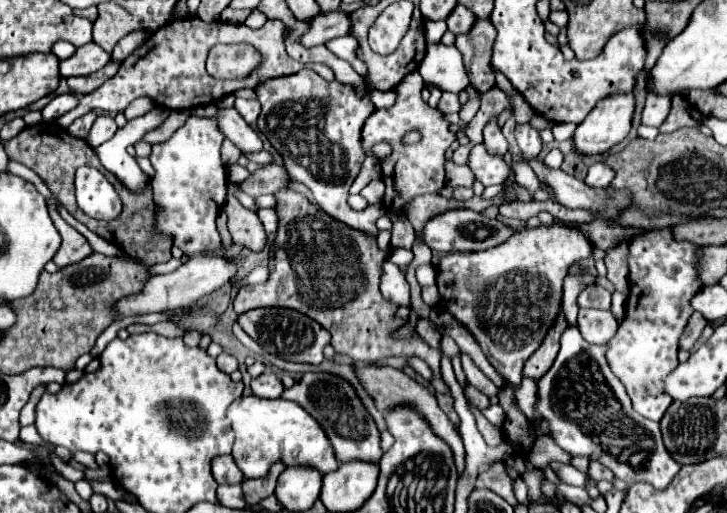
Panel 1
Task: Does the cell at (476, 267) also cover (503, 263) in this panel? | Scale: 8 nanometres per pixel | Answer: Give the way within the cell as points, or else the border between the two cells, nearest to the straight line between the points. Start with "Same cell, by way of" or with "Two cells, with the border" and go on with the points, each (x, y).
Same cell, by way of (490, 267)

